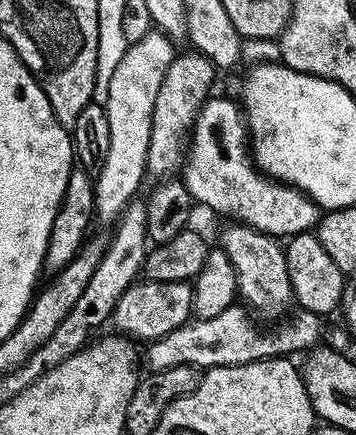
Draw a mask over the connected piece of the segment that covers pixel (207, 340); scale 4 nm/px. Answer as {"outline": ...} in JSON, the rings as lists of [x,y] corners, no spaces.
{"outline":[[[239,306],[221,309],[217,317],[188,321],[163,338],[154,340],[148,346],[151,347],[147,351],[148,368],[151,371],[164,371],[176,365],[189,365],[210,369],[245,365],[261,359],[291,357],[294,356],[293,353],[302,354],[318,346],[327,329],[324,316],[298,308],[293,319],[277,324],[275,331],[271,333],[262,334],[255,328],[254,321],[247,316],[248,308]]]}

